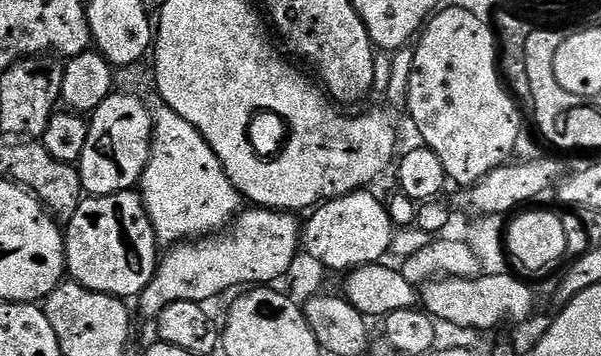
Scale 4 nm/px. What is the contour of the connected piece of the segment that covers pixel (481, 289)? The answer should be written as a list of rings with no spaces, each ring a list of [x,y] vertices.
[[[488,275],[480,277],[438,277],[430,279],[419,291],[419,303],[434,320],[465,331],[489,331],[500,323],[521,323],[533,315],[537,295],[513,275]]]

